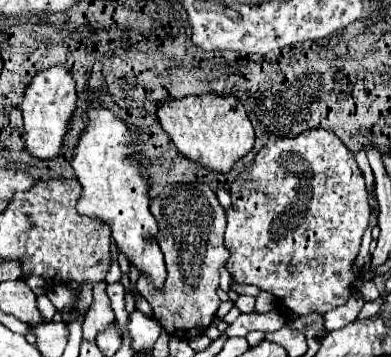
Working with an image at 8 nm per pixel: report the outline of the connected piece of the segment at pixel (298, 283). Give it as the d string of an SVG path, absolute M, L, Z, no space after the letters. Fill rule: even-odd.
M308 128L294 138L264 144L232 182L230 196L232 204L226 210L228 226L224 244L230 250L226 268L236 282L270 292L288 320L312 312L326 314L348 302L356 292L354 282L358 276L352 266L360 250L362 234L368 228L370 208L364 176L354 154L336 134L322 128Z

